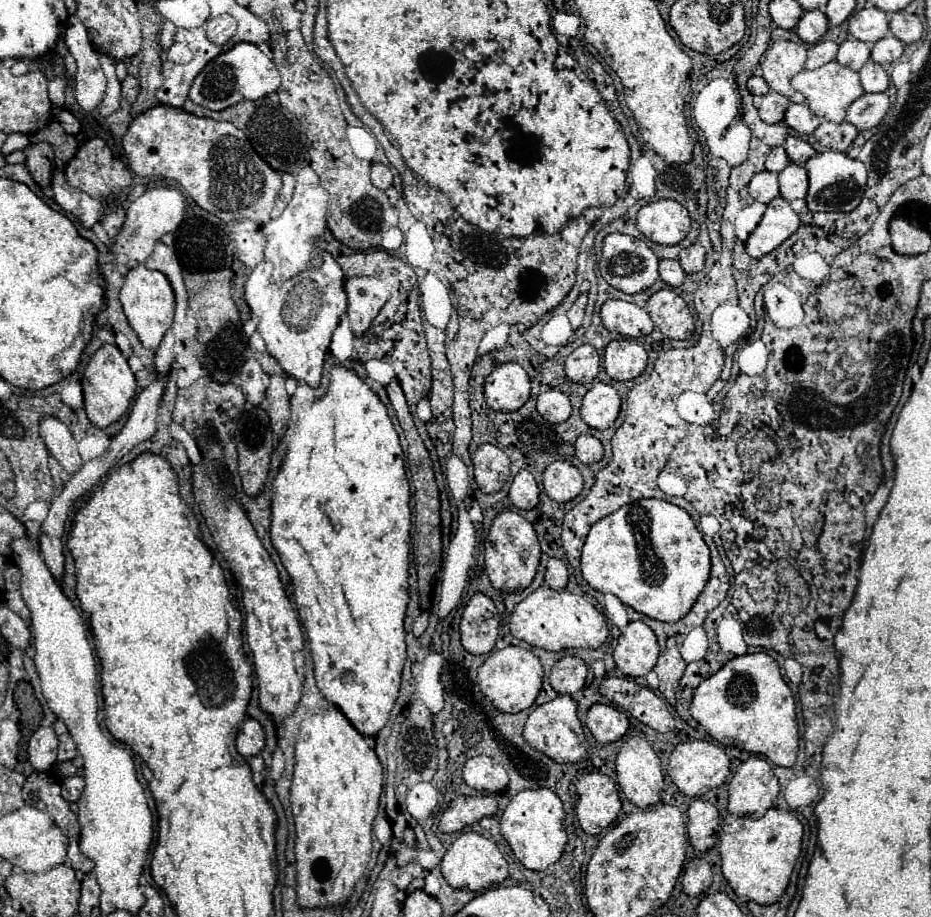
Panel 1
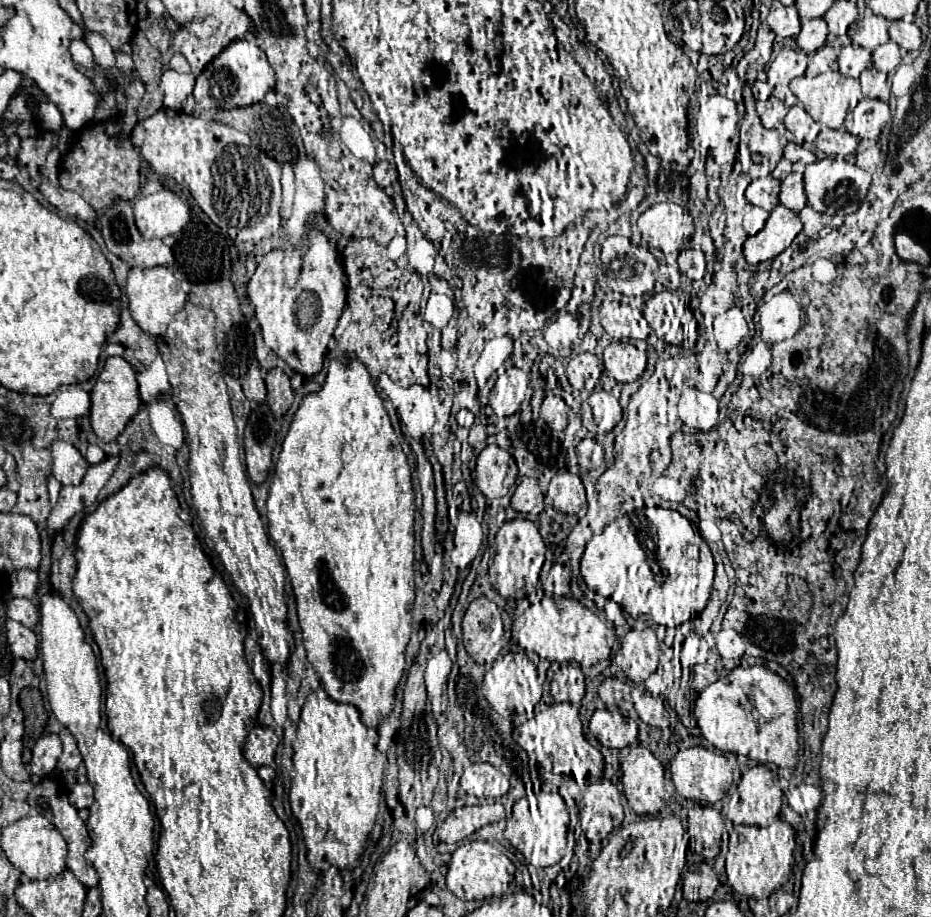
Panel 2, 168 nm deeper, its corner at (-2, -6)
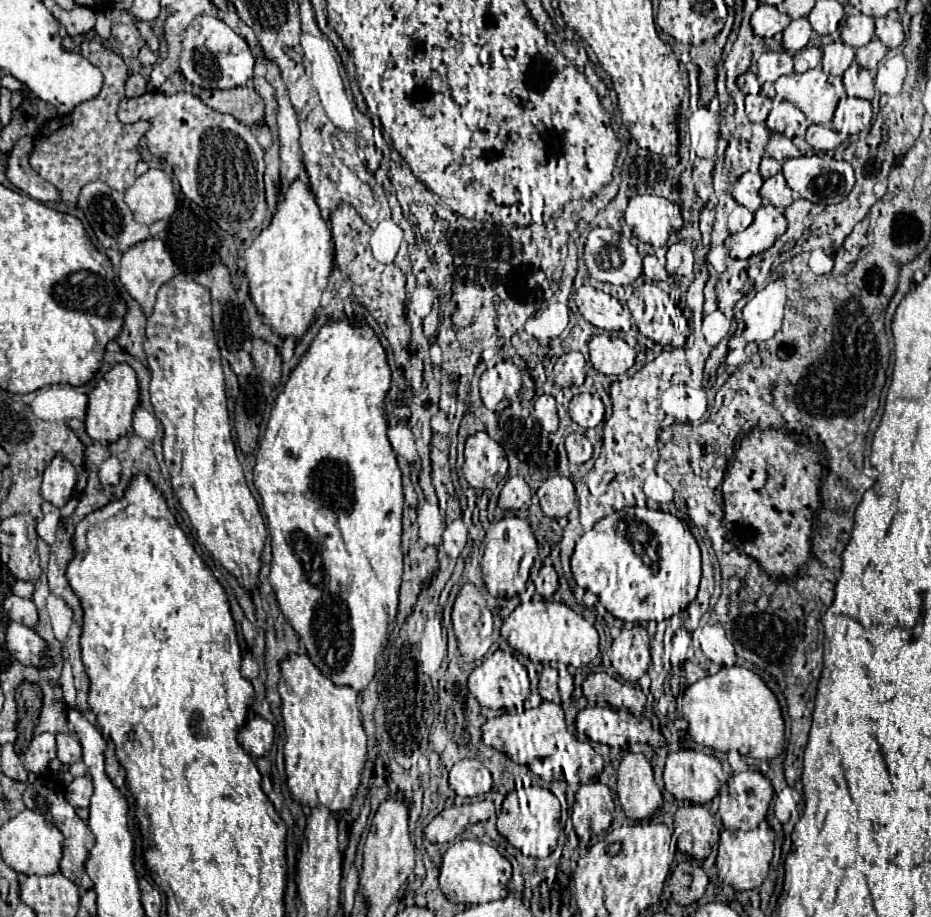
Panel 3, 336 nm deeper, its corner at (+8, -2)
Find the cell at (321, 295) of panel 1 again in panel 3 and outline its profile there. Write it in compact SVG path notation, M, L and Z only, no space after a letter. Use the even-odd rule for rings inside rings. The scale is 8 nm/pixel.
M301 180L281 188L273 220L247 248L245 262L249 296L257 306L261 320L281 338L303 338L329 284L329 274L333 270L333 244L329 222L321 218L315 196Z

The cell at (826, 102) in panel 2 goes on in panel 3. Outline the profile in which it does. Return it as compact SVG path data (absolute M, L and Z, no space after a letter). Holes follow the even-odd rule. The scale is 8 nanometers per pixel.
M821 68L781 76L775 82L775 90L783 100L795 104L807 116L809 124L829 124L837 102L845 94L843 80L827 76Z

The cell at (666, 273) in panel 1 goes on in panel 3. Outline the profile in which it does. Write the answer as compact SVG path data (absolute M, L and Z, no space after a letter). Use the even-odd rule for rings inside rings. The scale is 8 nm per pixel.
M657 246L660 249L660 259L653 255L647 255L643 258L643 275L653 282L665 281L669 274L666 271L666 252L663 246Z

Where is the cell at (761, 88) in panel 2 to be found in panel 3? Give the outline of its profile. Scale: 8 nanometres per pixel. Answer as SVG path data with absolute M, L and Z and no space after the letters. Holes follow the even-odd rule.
M750 71L738 77L737 86L746 95L756 95L761 89L757 77Z

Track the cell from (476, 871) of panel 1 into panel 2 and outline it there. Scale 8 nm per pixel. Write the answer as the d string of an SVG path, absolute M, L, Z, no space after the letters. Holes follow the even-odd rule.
M473 840L461 844L453 852L447 872L447 888L461 900L485 900L505 894L509 890L509 884L513 882L513 876L515 866L501 850L497 850L493 844L485 840Z

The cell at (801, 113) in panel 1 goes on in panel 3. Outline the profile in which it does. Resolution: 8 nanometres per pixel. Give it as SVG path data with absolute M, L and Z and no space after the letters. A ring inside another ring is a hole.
M783 100L779 104L775 104L769 112L769 118L765 122L773 132L779 132L787 138L795 138L795 136L805 136L805 130L807 130L807 120L805 120L805 114L793 106L791 102Z

